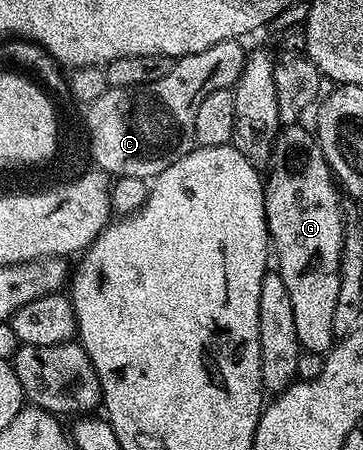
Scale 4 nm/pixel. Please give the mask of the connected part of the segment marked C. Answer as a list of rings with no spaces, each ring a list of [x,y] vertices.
[[[224,40],[215,42],[215,46],[207,46],[207,50],[199,50],[199,54],[187,54],[176,57],[171,71],[159,82],[151,82],[143,86],[130,88],[108,88],[95,102],[88,105],[85,116],[84,131],[89,140],[89,155],[92,163],[100,171],[109,173],[110,177],[130,176],[148,181],[156,178],[167,166],[179,162],[197,144],[195,138],[195,114],[203,98],[211,94],[211,90],[233,88],[243,74],[247,48],[241,40]]]

